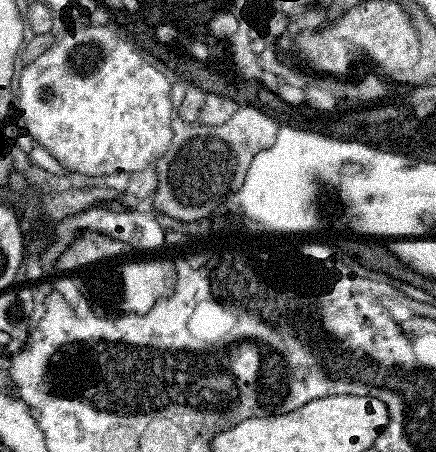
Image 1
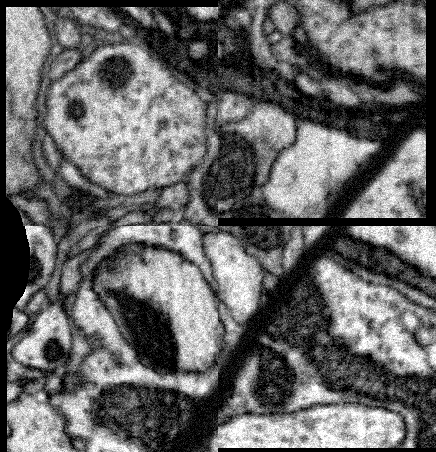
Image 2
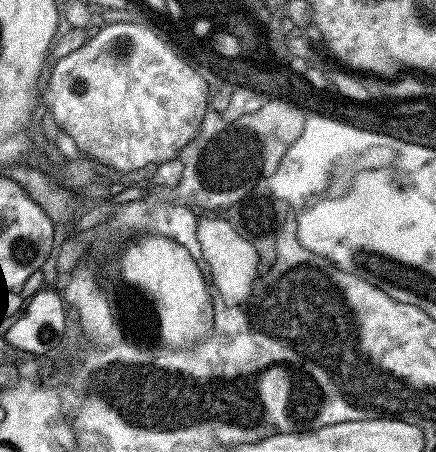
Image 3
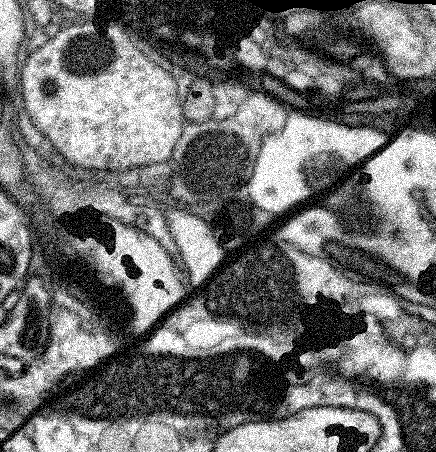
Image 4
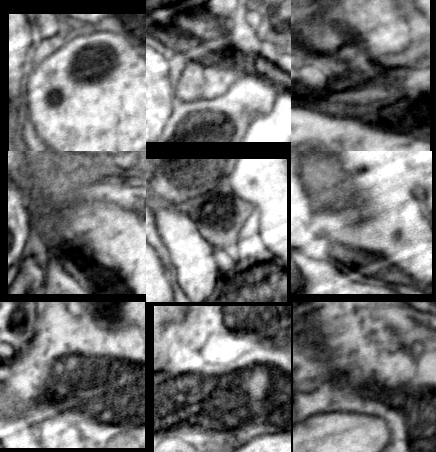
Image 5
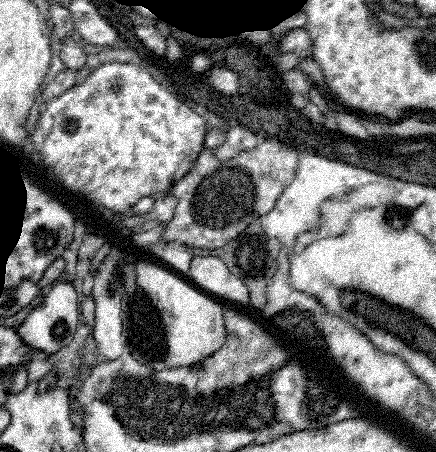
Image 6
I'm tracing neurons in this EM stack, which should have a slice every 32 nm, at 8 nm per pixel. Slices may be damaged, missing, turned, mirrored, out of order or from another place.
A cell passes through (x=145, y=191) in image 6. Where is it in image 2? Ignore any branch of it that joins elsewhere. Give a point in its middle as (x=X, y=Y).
(x=123, y=120)

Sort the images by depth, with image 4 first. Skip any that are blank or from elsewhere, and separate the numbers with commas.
4, 5, 1, 2, 3, 6

